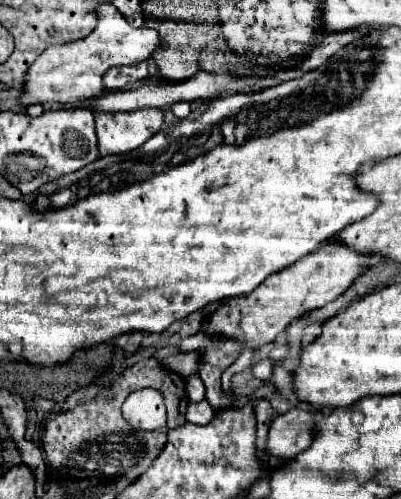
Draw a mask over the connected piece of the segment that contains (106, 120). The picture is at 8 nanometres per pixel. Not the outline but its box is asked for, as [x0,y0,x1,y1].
[98,109,164,155]

